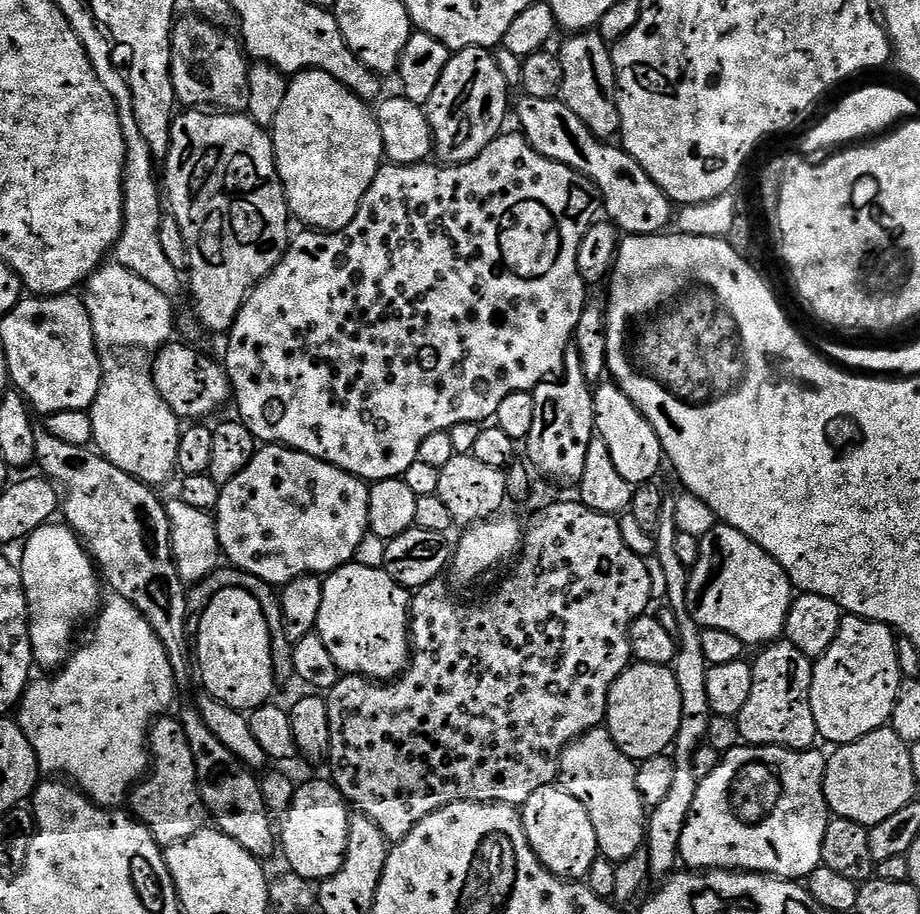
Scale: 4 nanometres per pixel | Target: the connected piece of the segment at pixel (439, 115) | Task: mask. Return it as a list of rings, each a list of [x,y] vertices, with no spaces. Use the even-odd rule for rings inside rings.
[[[464,48],[449,55],[448,65],[426,105],[435,159],[444,166],[476,160],[501,135],[503,116],[510,112],[508,92],[510,85],[502,78],[502,70],[498,70],[496,57],[489,49]]]

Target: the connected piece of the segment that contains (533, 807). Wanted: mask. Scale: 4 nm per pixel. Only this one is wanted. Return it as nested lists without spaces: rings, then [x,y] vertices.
[[[547,784],[542,786],[542,790],[534,790],[534,794],[530,794],[522,806],[522,815],[526,838],[542,866],[563,881],[583,881],[600,851],[594,822],[590,822],[586,806],[582,806],[578,798],[566,794],[564,788]]]

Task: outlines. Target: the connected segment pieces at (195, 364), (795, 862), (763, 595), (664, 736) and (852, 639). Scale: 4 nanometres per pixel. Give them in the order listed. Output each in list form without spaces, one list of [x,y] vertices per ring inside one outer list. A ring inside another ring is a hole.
[[[169,342],[155,353],[154,359],[151,361],[151,375],[154,387],[158,390],[158,394],[163,398],[170,410],[174,410],[174,414],[179,416],[184,422],[200,422],[204,416],[212,416],[224,403],[233,399],[232,383],[228,377],[223,363],[219,359],[211,360],[204,352],[199,352],[196,348],[191,348],[188,344],[176,344],[177,342]]]
[[[741,746],[723,753],[714,774],[697,786],[693,808],[682,830],[679,863],[688,870],[759,872],[769,878],[797,882],[821,867],[822,838],[826,838],[830,809],[824,797],[826,756],[816,751]]]
[[[718,522],[699,541],[700,557],[688,577],[688,610],[694,622],[702,629],[726,630],[746,646],[779,641],[794,599],[792,580],[782,566],[729,524]]]
[[[633,663],[612,684],[606,727],[618,750],[637,762],[665,755],[673,747],[682,717],[682,695],[671,667]]]
[[[845,615],[838,630],[838,638],[830,642],[830,650],[815,661],[812,670],[812,689],[810,706],[814,710],[814,722],[819,739],[829,740],[832,746],[849,744],[874,730],[885,727],[892,719],[894,702],[902,683],[898,654],[896,653],[897,637],[893,629],[876,620],[863,620],[860,616]]]

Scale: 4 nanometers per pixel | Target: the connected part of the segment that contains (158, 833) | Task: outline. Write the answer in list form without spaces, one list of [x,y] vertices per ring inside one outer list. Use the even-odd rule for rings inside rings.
[[[168,718],[157,719],[150,729],[150,771],[130,793],[131,815],[152,831],[161,846],[190,838],[206,824],[204,804],[196,788],[196,767],[194,754],[190,754],[190,742],[186,742],[179,719],[164,719]]]

